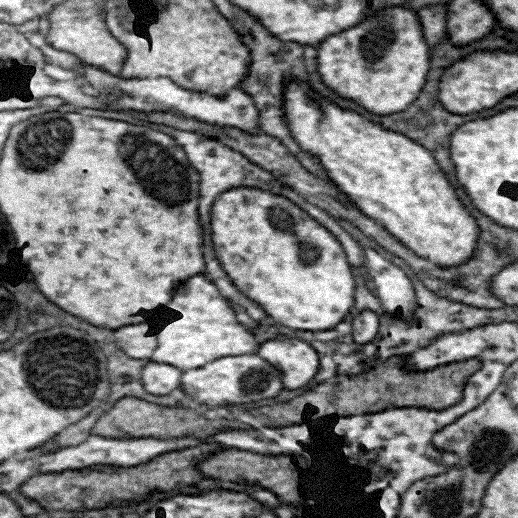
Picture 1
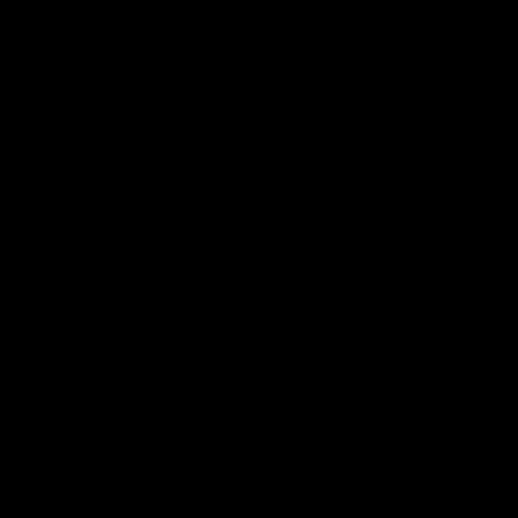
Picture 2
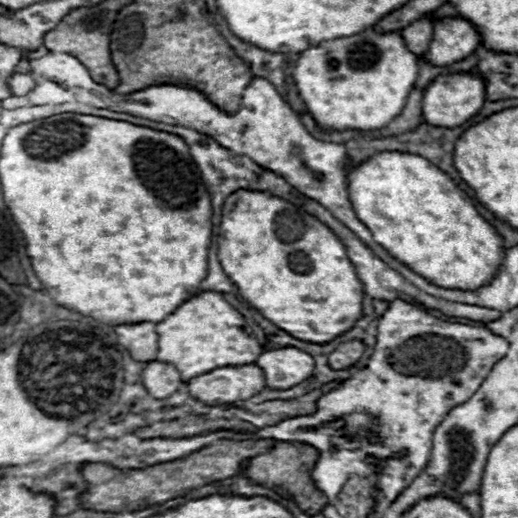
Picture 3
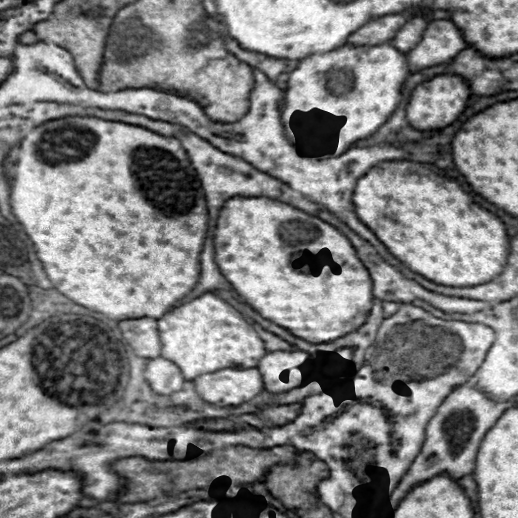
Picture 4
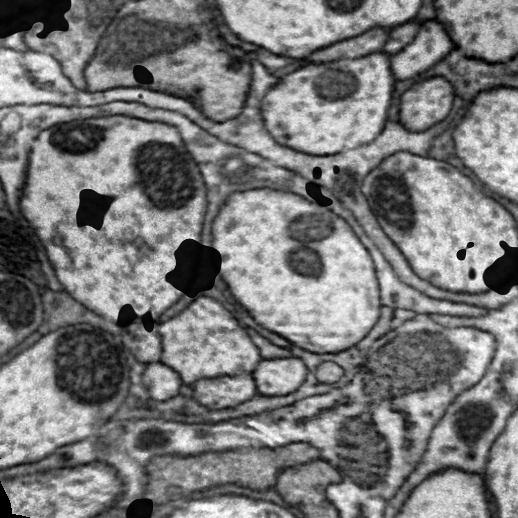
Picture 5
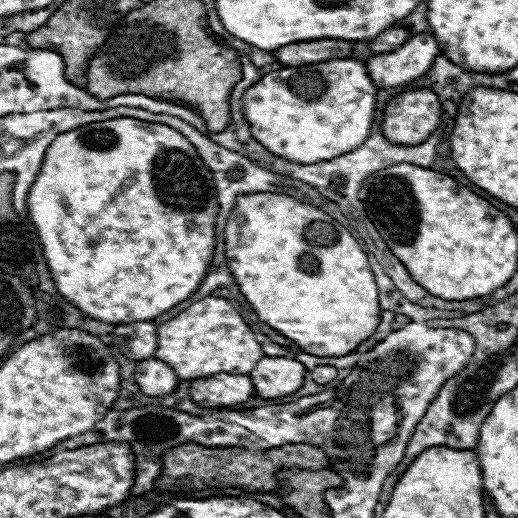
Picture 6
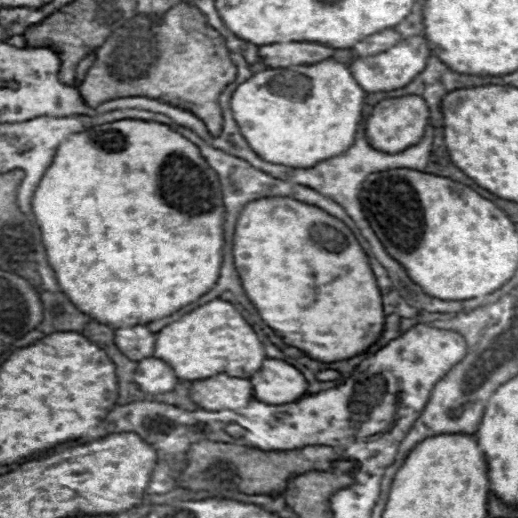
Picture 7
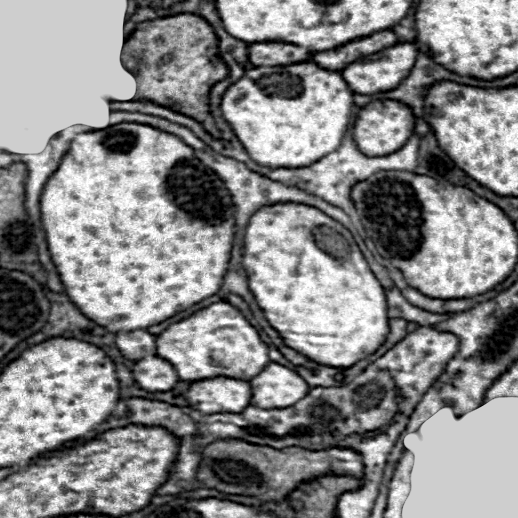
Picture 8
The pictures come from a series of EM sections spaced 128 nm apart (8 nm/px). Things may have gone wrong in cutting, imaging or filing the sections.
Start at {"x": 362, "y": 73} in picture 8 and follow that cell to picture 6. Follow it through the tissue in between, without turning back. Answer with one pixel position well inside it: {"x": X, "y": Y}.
{"x": 415, "y": 60}

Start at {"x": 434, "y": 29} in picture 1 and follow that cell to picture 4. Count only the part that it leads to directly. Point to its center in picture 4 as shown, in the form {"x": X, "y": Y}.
{"x": 407, "y": 38}

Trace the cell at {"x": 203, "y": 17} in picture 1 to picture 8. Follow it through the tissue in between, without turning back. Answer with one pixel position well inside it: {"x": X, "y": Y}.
{"x": 173, "y": 62}

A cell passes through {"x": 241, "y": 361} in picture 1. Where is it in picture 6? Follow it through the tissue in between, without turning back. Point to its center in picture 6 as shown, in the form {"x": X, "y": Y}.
{"x": 222, "y": 391}

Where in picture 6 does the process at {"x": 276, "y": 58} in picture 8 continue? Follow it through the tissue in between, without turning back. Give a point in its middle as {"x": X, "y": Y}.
{"x": 295, "y": 55}

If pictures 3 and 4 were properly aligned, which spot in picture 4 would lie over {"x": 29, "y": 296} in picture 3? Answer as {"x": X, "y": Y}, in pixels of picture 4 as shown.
{"x": 36, "y": 292}

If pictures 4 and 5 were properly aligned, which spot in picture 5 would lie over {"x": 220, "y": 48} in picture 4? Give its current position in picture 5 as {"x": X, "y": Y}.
{"x": 221, "y": 40}

